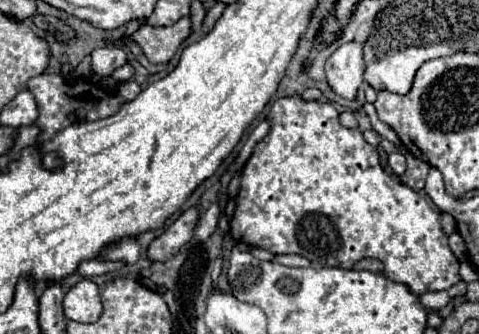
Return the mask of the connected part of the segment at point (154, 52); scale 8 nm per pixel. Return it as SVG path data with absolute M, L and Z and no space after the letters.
M183 16L173 26L163 26L163 28L141 24L137 32L133 32L129 38L123 40L137 42L149 62L165 64L175 56L181 42L189 36L189 28L191 28L189 16Z

